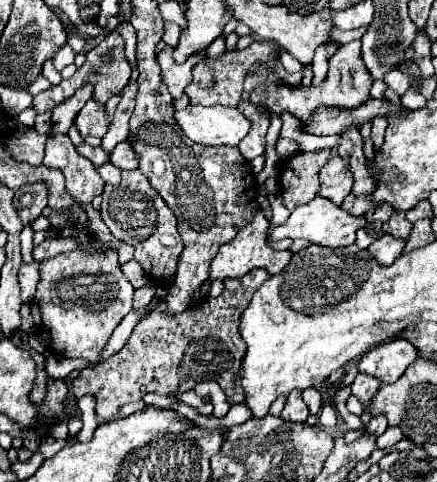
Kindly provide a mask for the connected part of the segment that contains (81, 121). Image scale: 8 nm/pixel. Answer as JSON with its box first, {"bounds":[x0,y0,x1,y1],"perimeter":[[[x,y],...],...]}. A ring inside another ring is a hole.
{"bounds":[75,101,109,137],"perimeter":[[[89,101],[85,103],[83,111],[79,111],[77,119],[75,119],[75,125],[79,127],[79,133],[83,137],[103,137],[109,129],[109,119],[107,119],[107,113],[105,113],[105,105],[97,103],[97,101]]]}

